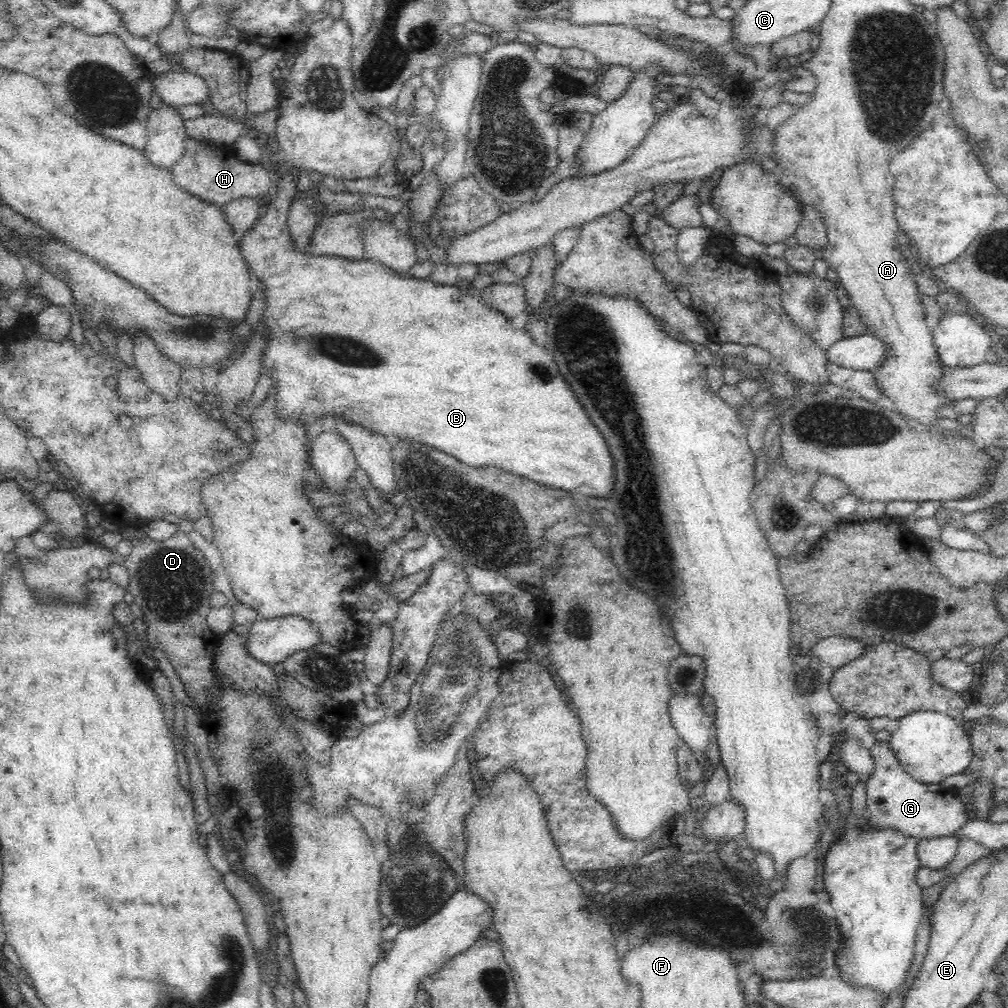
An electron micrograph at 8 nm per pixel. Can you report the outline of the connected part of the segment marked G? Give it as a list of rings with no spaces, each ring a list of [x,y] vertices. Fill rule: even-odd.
[[[876,742],[871,750],[874,760],[873,772],[865,783],[866,790],[866,824],[878,829],[892,829],[900,831],[914,839],[936,838],[950,836],[967,821],[964,813],[964,803],[956,797],[955,789],[947,789],[941,783],[922,783],[914,780],[902,768],[898,759],[892,753],[888,742]]]

